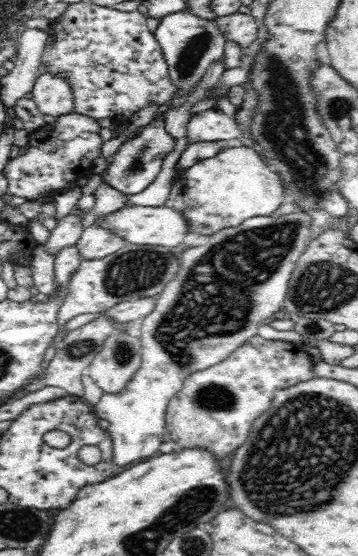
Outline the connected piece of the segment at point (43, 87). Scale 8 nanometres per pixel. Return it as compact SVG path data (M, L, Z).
M49 73L38 76L31 91L31 98L43 117L62 117L69 115L74 109L72 92L68 84Z

